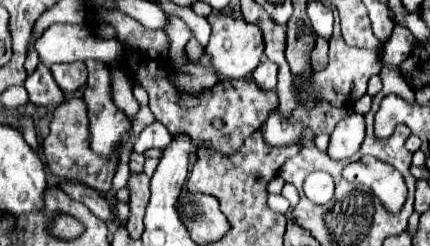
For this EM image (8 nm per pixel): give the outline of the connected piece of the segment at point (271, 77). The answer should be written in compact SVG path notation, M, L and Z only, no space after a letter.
M264 58L260 62L260 66L252 72L252 78L262 90L274 90L276 88L276 72L278 72L278 66Z

